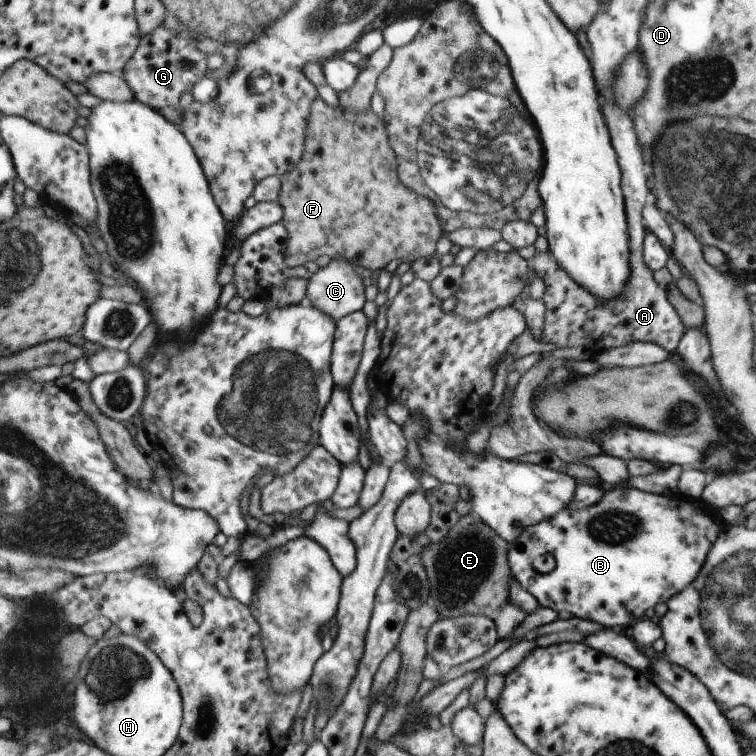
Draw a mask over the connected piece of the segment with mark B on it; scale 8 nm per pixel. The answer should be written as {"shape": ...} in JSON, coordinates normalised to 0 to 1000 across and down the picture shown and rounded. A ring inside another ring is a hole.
{"shape":[[[831,642],[816,646],[796,643],[796,649],[795,661],[780,669],[769,675],[747,672],[729,687],[693,698],[687,712],[671,717],[672,749],[677,765],[698,779],[718,804],[735,811],[753,810],[758,816],[783,820],[803,832],[835,829],[843,817],[851,817],[856,804],[888,792],[921,766],[958,694],[946,693],[917,667],[903,664],[893,651],[864,653]],[[716,733],[729,733],[734,741],[734,751],[726,759],[713,759],[702,751],[702,738]]]}

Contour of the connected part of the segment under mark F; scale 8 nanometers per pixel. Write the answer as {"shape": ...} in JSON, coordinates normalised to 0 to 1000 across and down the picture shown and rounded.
{"shape":[[[418,132],[413,136],[411,151],[407,157],[407,167],[403,172],[405,184],[402,185],[402,201],[399,210],[393,220],[377,231],[368,234],[372,246],[366,261],[366,267],[374,275],[376,288],[370,295],[381,303],[381,333],[377,339],[377,347],[382,354],[398,352],[403,348],[414,348],[422,339],[434,339],[438,341],[454,341],[467,349],[467,354],[478,357],[504,357],[515,349],[517,344],[532,344],[532,347],[545,347],[553,341],[565,341],[575,337],[577,321],[581,320],[582,312],[590,312],[587,296],[583,296],[575,282],[575,271],[561,261],[548,255],[545,251],[536,249],[530,243],[528,230],[524,228],[524,202],[517,201],[516,190],[512,190],[512,176],[509,175],[505,156],[493,151],[492,147],[467,148],[467,146],[454,143],[450,139],[443,142],[433,140],[427,132]]]}

